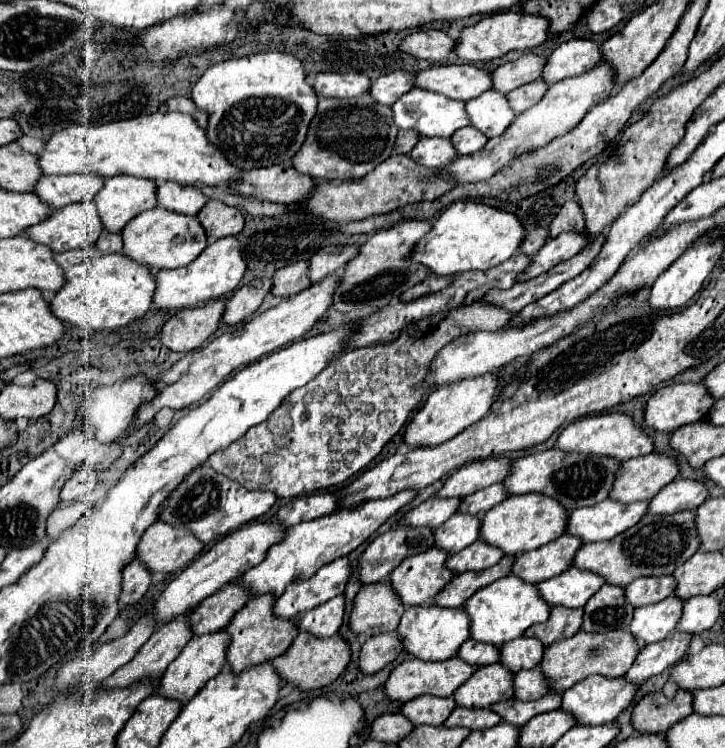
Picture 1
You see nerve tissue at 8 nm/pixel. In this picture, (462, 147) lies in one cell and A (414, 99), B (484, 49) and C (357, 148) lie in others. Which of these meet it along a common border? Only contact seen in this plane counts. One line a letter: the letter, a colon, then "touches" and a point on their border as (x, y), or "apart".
A: touches (458, 129)
B: apart
C: apart

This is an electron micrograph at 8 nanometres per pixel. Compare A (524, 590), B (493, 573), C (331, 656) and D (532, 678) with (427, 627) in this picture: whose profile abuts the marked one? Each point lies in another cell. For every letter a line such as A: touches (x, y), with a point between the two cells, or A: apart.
A: touches (468, 621)
B: touches (445, 607)
C: apart
D: apart

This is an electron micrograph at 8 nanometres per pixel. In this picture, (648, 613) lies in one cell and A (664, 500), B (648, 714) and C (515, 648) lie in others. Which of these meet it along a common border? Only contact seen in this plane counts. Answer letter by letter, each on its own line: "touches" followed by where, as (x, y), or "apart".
A: apart
B: apart
C: apart

